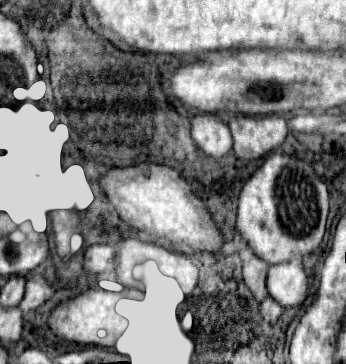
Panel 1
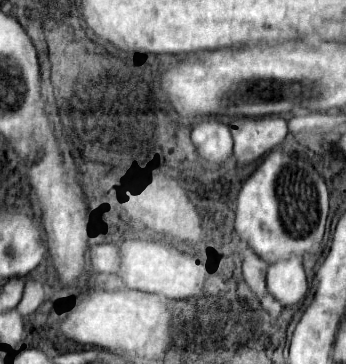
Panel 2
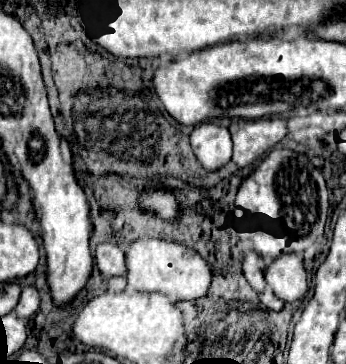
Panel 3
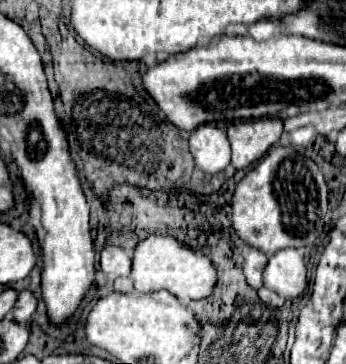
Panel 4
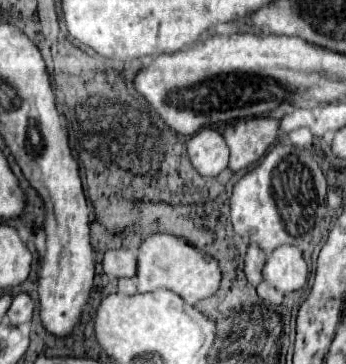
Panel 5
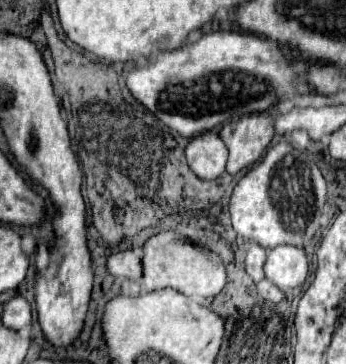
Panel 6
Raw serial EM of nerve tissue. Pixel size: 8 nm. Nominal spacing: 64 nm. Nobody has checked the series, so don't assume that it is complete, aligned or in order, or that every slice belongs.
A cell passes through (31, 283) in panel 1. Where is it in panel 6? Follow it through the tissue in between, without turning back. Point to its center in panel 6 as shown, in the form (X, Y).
(17, 314)

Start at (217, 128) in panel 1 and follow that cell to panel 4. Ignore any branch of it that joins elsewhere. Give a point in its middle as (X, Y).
(211, 147)

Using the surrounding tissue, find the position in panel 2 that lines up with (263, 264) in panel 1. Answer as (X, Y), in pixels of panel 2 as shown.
(263, 264)

